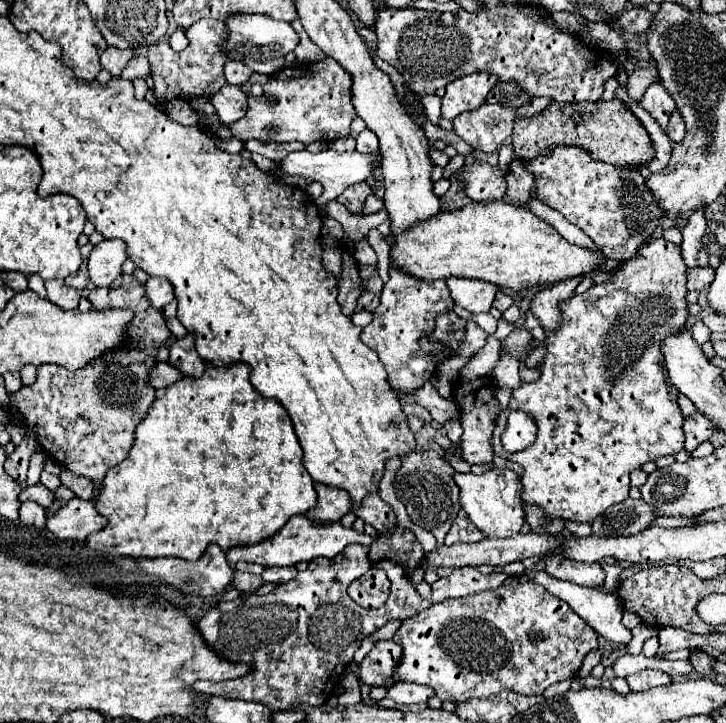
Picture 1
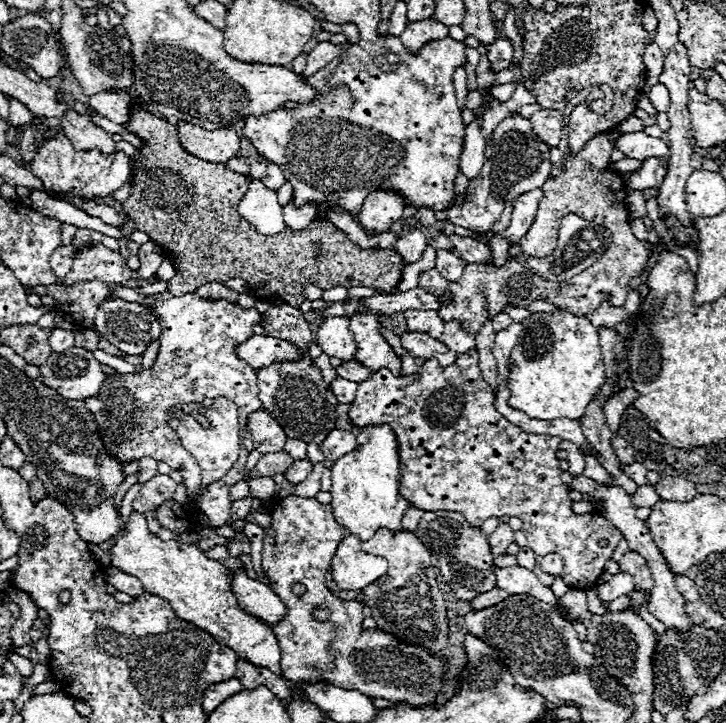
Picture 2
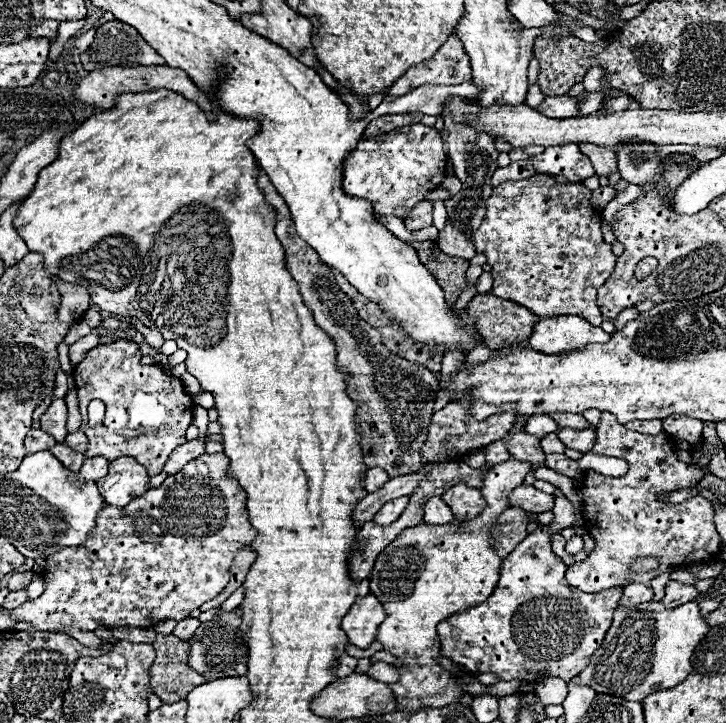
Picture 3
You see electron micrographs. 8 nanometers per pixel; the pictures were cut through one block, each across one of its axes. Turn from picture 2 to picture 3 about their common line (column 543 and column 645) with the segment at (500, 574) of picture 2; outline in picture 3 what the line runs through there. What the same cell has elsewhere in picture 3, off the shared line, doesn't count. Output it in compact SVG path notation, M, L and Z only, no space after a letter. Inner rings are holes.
M632 582L632 584L626 584L626 586L624 586L620 604L636 606L636 604L648 602L648 600L652 600L652 588L646 586L646 584L640 584L640 582Z

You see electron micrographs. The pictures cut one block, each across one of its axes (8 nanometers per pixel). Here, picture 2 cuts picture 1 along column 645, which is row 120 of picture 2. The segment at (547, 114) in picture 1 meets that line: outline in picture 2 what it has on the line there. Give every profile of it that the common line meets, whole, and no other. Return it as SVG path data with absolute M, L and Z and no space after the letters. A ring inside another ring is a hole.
M134 104L130 108L130 120L126 122L126 128L132 134L138 134L138 138L146 138L146 146L140 148L140 158L130 158L130 178L134 180L128 200L122 204L124 214L134 222L136 230L146 232L152 242L158 242L158 246L164 248L166 258L170 258L170 262L178 270L178 274L168 284L168 290L174 296L184 296L186 292L192 292L206 282L244 278L254 290L254 298L280 296L286 304L298 308L304 302L304 284L314 284L322 290L334 286L364 286L378 292L392 292L402 280L404 260L400 254L396 254L394 250L364 250L348 240L348 236L332 222L314 220L310 228L300 232L286 228L276 236L258 234L254 226L236 212L238 202L248 190L248 180L242 174L228 170L224 164L212 164L188 154L180 144L176 126L170 126L164 118L148 112L146 106Z

